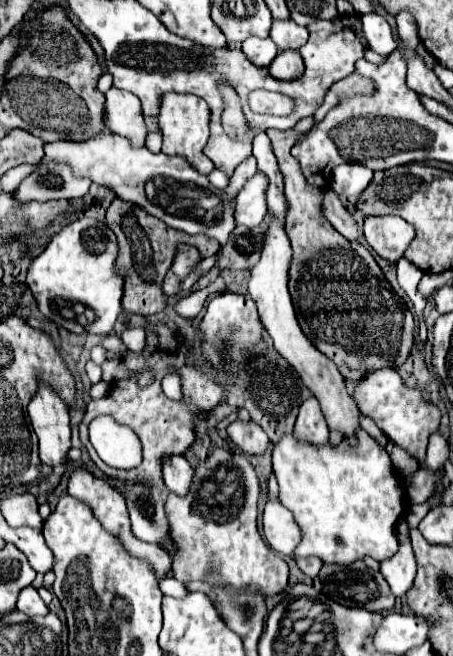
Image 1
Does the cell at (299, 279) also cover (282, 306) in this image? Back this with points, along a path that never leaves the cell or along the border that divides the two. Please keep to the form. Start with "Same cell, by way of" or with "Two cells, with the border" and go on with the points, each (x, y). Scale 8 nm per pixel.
Two cells, with the border (284, 225), (292, 252), (290, 268), (288, 270), (288, 287), (298, 323), (304, 335), (311, 341), (311, 344), (327, 358), (330, 358), (336, 365)

